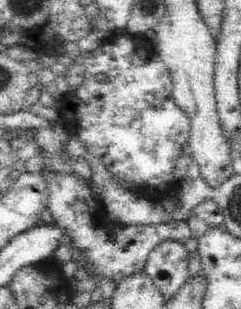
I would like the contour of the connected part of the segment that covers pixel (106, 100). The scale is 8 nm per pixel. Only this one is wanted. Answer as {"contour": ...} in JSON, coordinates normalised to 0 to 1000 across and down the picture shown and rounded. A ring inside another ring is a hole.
{"contour":[[[610,117],[477,120],[444,139],[415,139],[398,162],[340,172],[328,204],[349,217],[349,249],[315,288],[295,288],[253,311],[261,337],[245,366],[274,417],[328,440],[344,476],[369,505],[407,511],[452,560],[469,589],[531,615],[577,608],[585,621],[610,605],[651,618],[693,618],[693,605],[734,589],[726,579],[726,537],[734,515],[759,495],[759,466],[784,443],[784,382],[739,346],[710,311],[714,246],[701,220],[656,181],[627,146],[610,146]],[[427,236],[444,246],[432,265],[411,265],[390,246]]]}

